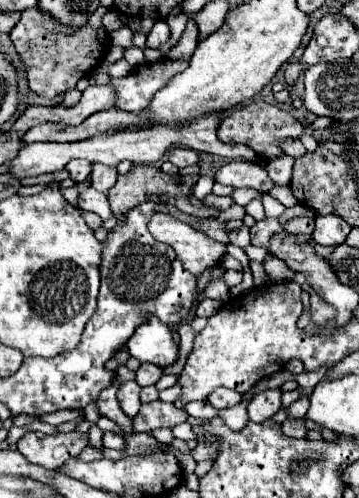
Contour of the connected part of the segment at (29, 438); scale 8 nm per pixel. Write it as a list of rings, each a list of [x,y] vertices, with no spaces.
[[[27,432],[17,446],[31,464],[55,470],[69,458],[79,456],[79,452],[87,446],[87,434],[67,432],[49,436],[43,432]]]

